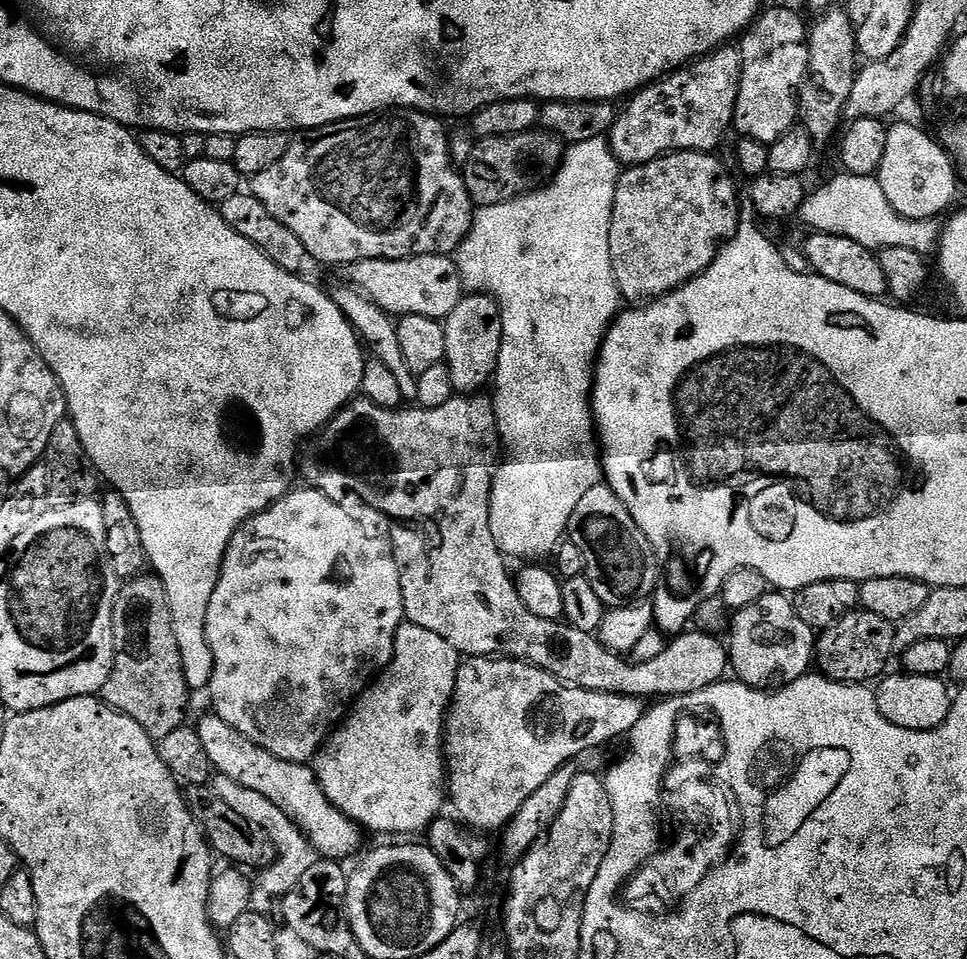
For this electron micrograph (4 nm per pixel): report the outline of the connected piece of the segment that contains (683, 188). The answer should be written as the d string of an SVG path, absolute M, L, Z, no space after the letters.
M670 152L667 156L660 156L657 160L628 166L621 171L620 181L616 184L616 197L614 198L612 221L610 222L610 262L616 275L616 285L620 287L621 297L629 305L644 306L653 300L659 300L660 297L668 295L669 292L676 291L677 288L683 288L696 276L701 276L719 255L722 245L735 236L740 220L738 187L736 188L735 182L732 181L727 166L718 157L719 155L707 152Z

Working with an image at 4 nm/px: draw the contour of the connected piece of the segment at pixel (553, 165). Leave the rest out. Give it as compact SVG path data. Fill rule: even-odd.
M543 130L480 140L470 154L468 164L462 168L464 185L473 205L494 206L543 188L564 163L565 151L566 145L560 137Z

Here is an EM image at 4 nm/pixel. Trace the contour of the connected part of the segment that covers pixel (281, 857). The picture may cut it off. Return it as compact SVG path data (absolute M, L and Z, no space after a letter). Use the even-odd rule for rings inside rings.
M221 775L215 777L214 795L217 800L226 802L226 806L230 806L236 813L242 814L242 818L246 818L246 822L250 822L257 833L262 834L274 853L270 863L259 873L259 876L261 875L260 884L258 880L259 891L261 888L266 895L276 896L276 898L290 894L290 890L298 886L302 874L306 874L306 870L310 870L310 866L318 859L307 836L289 816L282 814L282 810L274 806L274 802L270 802L270 798L262 798L262 794L254 794L254 790L246 790L230 782L230 778Z

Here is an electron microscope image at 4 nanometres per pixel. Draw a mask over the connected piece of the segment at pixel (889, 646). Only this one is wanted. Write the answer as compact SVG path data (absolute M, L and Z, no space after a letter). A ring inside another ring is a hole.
M857 610L851 612L846 618L842 618L842 622L838 622L819 633L814 653L814 664L827 679L834 680L837 684L858 684L864 686L872 682L868 680L874 679L873 681L875 681L877 678L885 675L886 669L884 667L887 666L888 659L894 656L895 652L896 624L886 618L878 618L878 614Z

